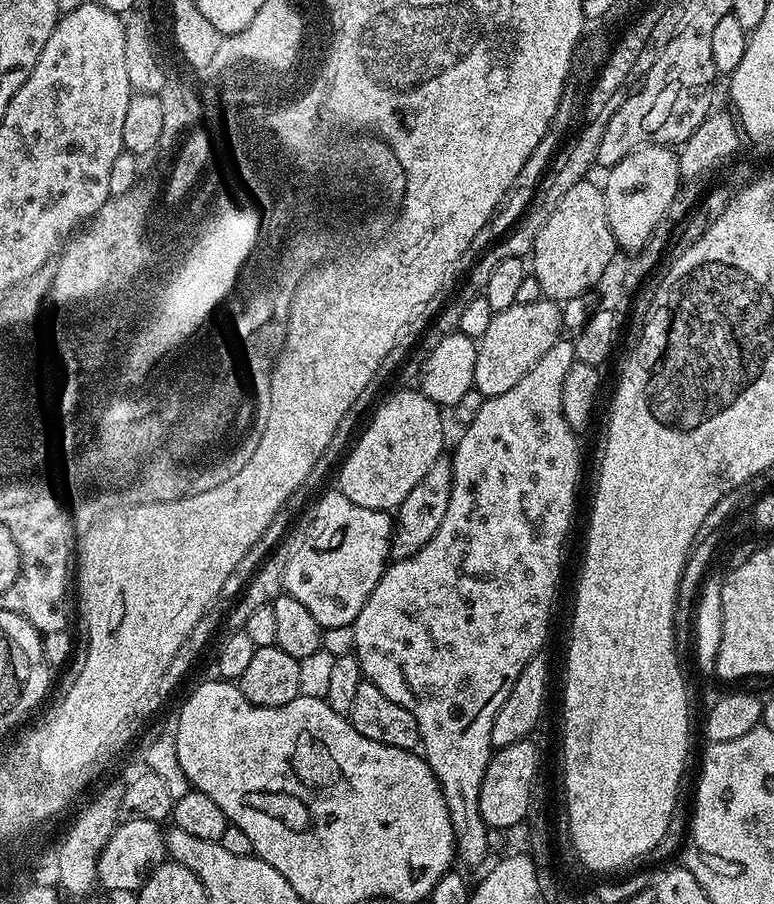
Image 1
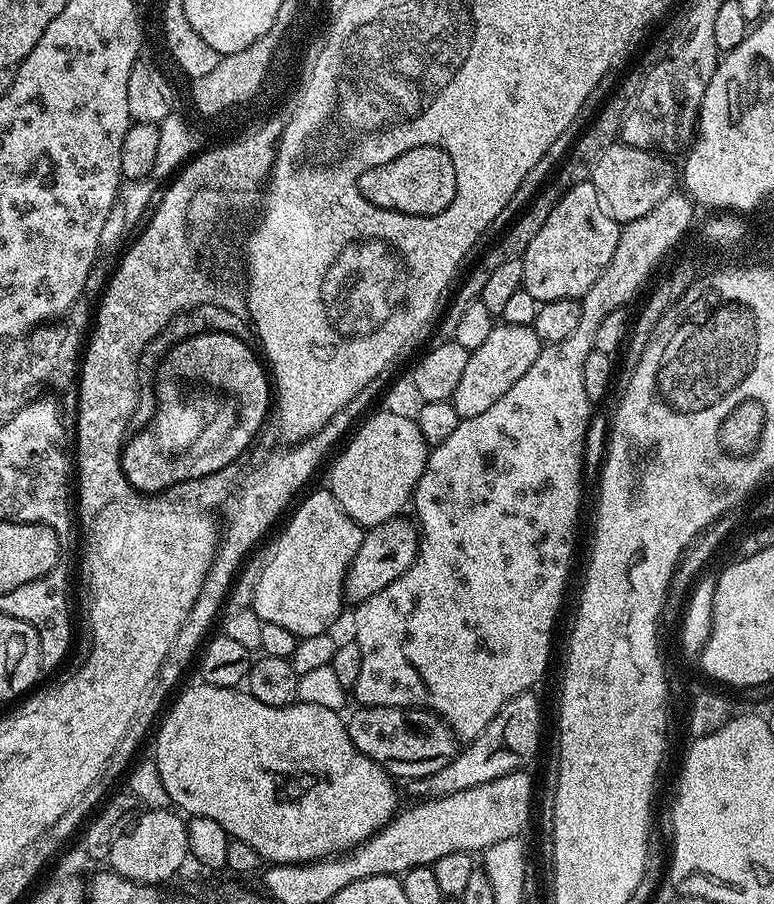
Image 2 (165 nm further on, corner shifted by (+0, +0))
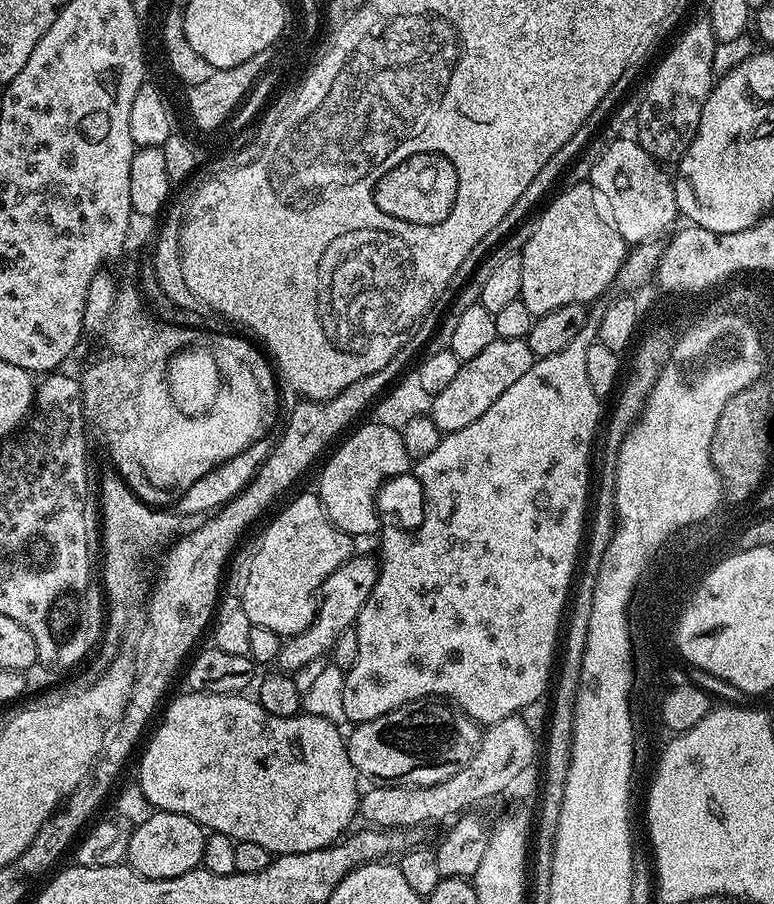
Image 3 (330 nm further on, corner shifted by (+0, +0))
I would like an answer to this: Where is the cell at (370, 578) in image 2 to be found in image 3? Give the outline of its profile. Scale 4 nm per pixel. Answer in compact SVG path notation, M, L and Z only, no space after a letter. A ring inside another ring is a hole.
M353 554L349 560L342 562L342 566L338 566L338 570L334 570L334 574L330 574L326 582L322 582L318 593L318 607L315 609L310 626L306 626L306 630L302 630L297 636L287 637L281 643L276 664L285 673L293 674L319 656L327 657L335 649L342 630L355 625L362 606L366 606L366 598L370 598L374 590L374 582L379 573L375 555Z

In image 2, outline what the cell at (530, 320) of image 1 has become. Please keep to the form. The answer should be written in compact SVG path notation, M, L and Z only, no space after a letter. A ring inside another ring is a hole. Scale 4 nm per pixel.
M497 323L490 330L486 342L468 354L466 371L462 373L458 386L454 386L451 402L460 419L474 418L474 414L482 414L494 406L494 402L498 402L498 398L502 398L502 394L506 394L506 390L510 390L510 386L514 386L530 366L534 366L534 358L538 358L541 347L538 334L534 334L532 327Z

